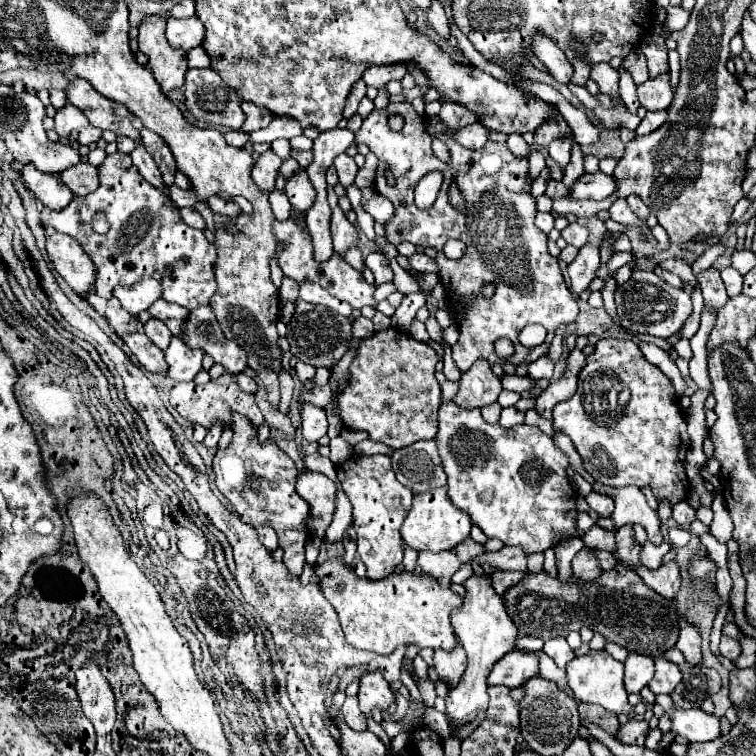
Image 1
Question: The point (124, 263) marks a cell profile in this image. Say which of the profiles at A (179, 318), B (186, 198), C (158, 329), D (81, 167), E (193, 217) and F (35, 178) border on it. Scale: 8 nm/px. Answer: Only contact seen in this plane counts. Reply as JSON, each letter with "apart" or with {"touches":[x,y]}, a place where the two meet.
{"A":{"touches":[176,303]},"B":{"touches":[172,202]},"C":"apart","D":{"touches":[95,189]},"E":{"touches":[186,222]},"F":{"touches":[60,208]}}

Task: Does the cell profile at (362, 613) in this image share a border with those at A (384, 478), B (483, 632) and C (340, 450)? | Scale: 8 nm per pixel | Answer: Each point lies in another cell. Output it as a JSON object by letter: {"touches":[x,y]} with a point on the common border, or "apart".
{"A":{"touches":[382,578]},"B":{"touches":[450,618]},"C":"apart"}

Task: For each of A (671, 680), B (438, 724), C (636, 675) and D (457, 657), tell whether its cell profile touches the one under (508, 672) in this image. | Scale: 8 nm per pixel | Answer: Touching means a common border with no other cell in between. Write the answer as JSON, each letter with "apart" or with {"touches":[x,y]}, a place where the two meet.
{"A":"apart","B":"apart","C":"apart","D":"apart"}

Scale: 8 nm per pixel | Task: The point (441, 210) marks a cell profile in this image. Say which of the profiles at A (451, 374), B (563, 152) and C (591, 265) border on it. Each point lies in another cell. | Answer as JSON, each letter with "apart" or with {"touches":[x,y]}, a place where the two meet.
{"A":{"touches":[455,362]},"B":"apart","C":{"touches":[570,289]}}

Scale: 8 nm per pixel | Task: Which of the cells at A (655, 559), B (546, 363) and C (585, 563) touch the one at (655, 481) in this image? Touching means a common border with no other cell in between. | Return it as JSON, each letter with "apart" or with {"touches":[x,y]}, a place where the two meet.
{"A":"apart","B":"apart","C":"apart"}

